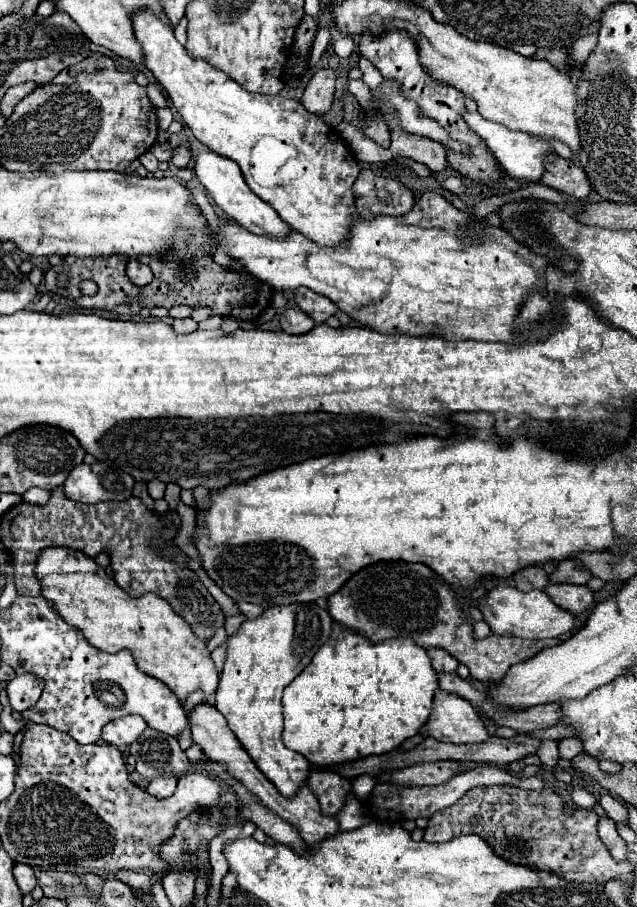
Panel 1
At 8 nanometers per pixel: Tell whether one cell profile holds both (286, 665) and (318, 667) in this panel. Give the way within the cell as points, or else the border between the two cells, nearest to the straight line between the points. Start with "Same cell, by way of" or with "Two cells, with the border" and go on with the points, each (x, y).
Two cells, with the border (285, 745), (282, 739), (284, 728), (282, 711), (283, 692), (309, 665), (317, 650), (327, 642), (331, 635), (334, 621)

